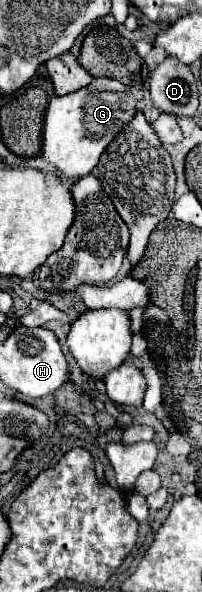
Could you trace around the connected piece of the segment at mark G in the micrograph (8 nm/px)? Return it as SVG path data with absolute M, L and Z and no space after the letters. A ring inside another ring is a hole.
M94 78L74 94L54 96L44 116L42 158L54 164L66 178L86 176L96 168L106 146L136 116L136 112L138 100L130 94L128 86L114 78Z

